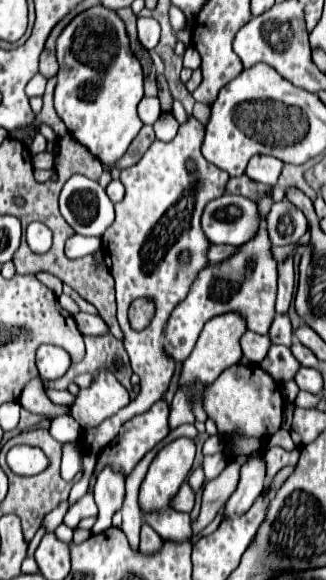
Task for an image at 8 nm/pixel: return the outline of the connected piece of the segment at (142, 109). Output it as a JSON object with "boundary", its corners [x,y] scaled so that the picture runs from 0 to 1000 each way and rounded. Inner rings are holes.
{"boundary":[[[442,167],[423,181],[423,202],[436,205],[436,212],[466,216],[485,202],[491,202],[491,178],[485,167]]]}

